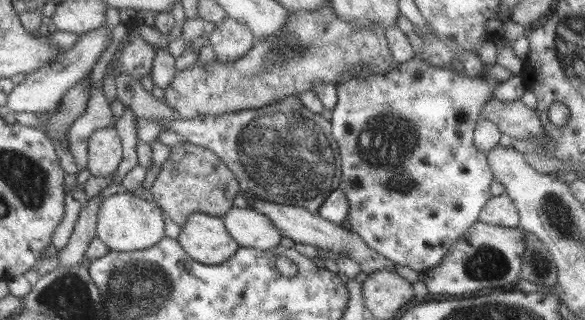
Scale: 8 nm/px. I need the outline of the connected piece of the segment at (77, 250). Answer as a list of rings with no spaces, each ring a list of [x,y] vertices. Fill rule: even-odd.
[[[99,196],[91,198],[79,213],[68,243],[57,253],[59,267],[74,267],[81,263],[92,238],[97,236],[97,213],[101,206]]]

